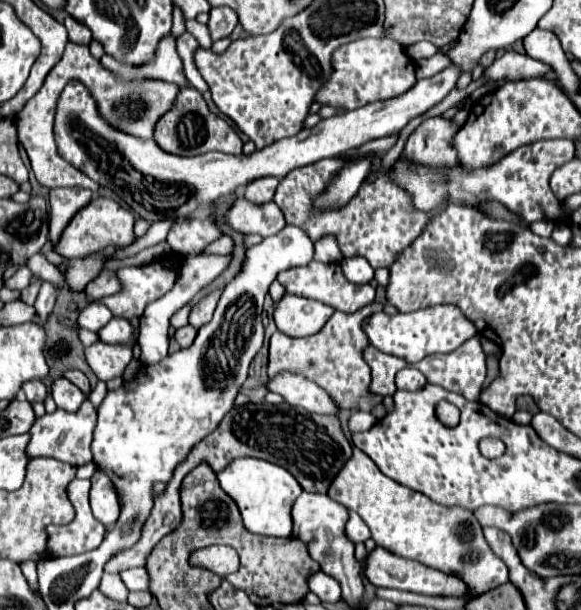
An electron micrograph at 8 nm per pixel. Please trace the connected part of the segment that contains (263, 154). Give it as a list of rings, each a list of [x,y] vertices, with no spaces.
[[[452,65],[436,73],[434,77],[420,79],[412,89],[398,97],[374,101],[366,107],[322,119],[316,127],[302,129],[298,135],[272,143],[270,147],[254,151],[252,155],[226,155],[220,151],[210,151],[196,157],[172,155],[160,149],[154,141],[130,137],[122,131],[110,129],[108,123],[100,119],[96,103],[94,99],[90,99],[86,87],[74,81],[66,85],[66,91],[62,91],[58,117],[54,123],[54,135],[58,139],[58,151],[62,151],[62,155],[66,155],[70,163],[82,167],[82,171],[86,171],[90,179],[100,183],[100,187],[108,187],[116,195],[120,195],[142,219],[150,223],[162,219],[184,219],[194,215],[200,205],[214,203],[224,195],[232,195],[254,179],[284,179],[292,169],[306,167],[326,157],[336,157],[350,149],[358,149],[372,139],[388,137],[402,131],[412,119],[426,115],[444,97],[448,97],[448,93],[456,89],[456,81],[460,79],[460,75],[462,71]]]

